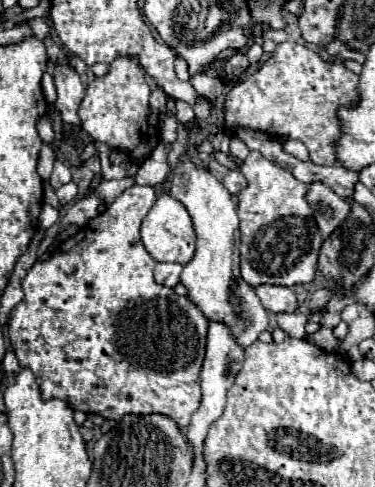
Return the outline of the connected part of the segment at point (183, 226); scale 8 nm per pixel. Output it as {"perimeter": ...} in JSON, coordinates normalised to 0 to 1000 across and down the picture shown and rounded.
{"perimeter":[[[424,398],[419,415],[397,431],[397,439],[381,448],[376,460],[376,493],[387,513],[419,534],[419,538],[477,538],[499,542],[520,522],[520,476],[509,464],[509,448],[483,415],[456,407],[451,398]]]}

